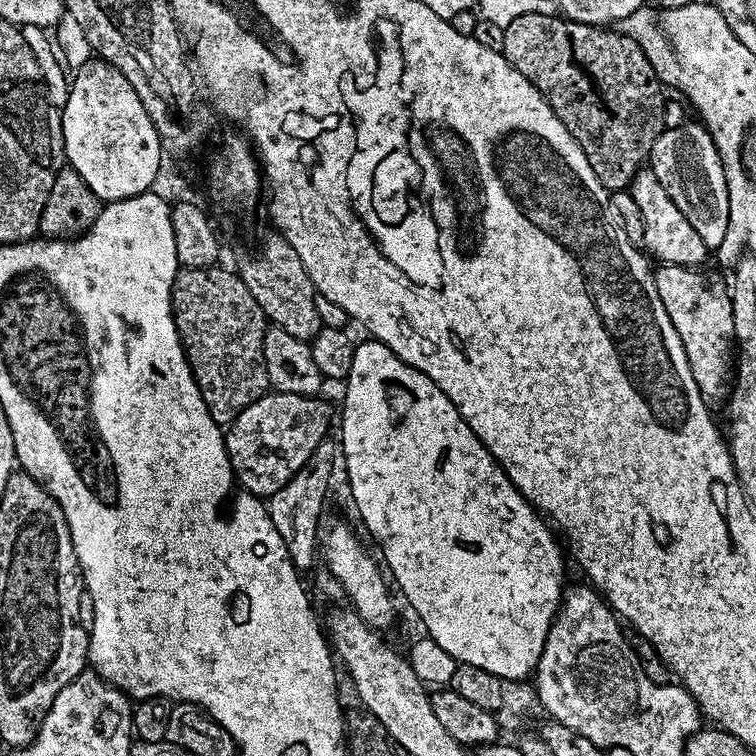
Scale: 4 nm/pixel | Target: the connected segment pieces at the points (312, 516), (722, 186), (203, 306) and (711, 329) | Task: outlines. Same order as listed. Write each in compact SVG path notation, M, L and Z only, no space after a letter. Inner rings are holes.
M326 438L314 450L314 454L282 486L282 490L267 497L268 513L282 538L288 544L288 553L292 559L292 565L298 570L305 570L318 560L318 527L320 511L324 508L324 499L328 496L328 483L332 480L332 467L338 464L338 444L335 439Z
M685 122L680 126L675 126L670 129L670 134L662 135L656 139L652 147L650 164L653 169L660 170L656 172L658 182L662 182L662 186L666 189L666 194L670 194L670 198L674 202L674 206L680 204L680 176L675 169L685 167L685 154L690 154L690 162L696 162L701 159L701 156L710 156L707 167L714 170L704 170L704 180L706 182L698 182L698 184L688 184L686 186L686 206L678 206L678 210L682 210L682 215L685 216L686 222L690 222L690 226L694 226L694 231L697 232L698 238L702 238L702 242L706 242L706 246L710 250L718 250L722 246L722 238L726 238L726 230L730 222L730 202L728 201L728 187L726 186L726 174L722 169L722 158L713 154L714 149L711 145L712 136L707 130L699 130L691 122ZM669 164L672 170L663 172L660 168L664 168Z
M213 266L211 268L180 268L172 287L172 317L192 367L192 377L196 379L198 390L206 402L210 418L221 426L232 423L233 418L246 406L269 391L266 362L264 361L264 335L268 333L270 321L264 315L262 306L254 302L246 282L242 282L235 271Z
M661 263L655 269L654 275L656 278L656 285L658 286L658 298L662 298L662 306L666 306L666 314L670 314L670 322L674 322L674 330L678 330L678 338L682 338L682 346L686 350L686 358L690 362L690 374L694 374L694 383L698 385L698 394L702 394L702 398L708 403L709 409L717 410L723 409L726 401L729 399L734 376L734 345L736 343L736 331L734 330L734 314L732 313L732 298L729 289L720 280L715 280L712 276L707 276L706 273L700 272L704 270L697 270L692 266L685 266L682 264L665 264Z

